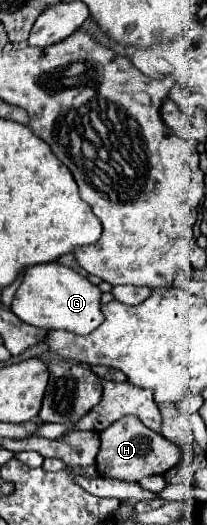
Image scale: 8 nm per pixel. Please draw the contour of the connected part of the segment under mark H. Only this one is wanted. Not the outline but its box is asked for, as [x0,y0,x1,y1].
[96,415,180,481]

